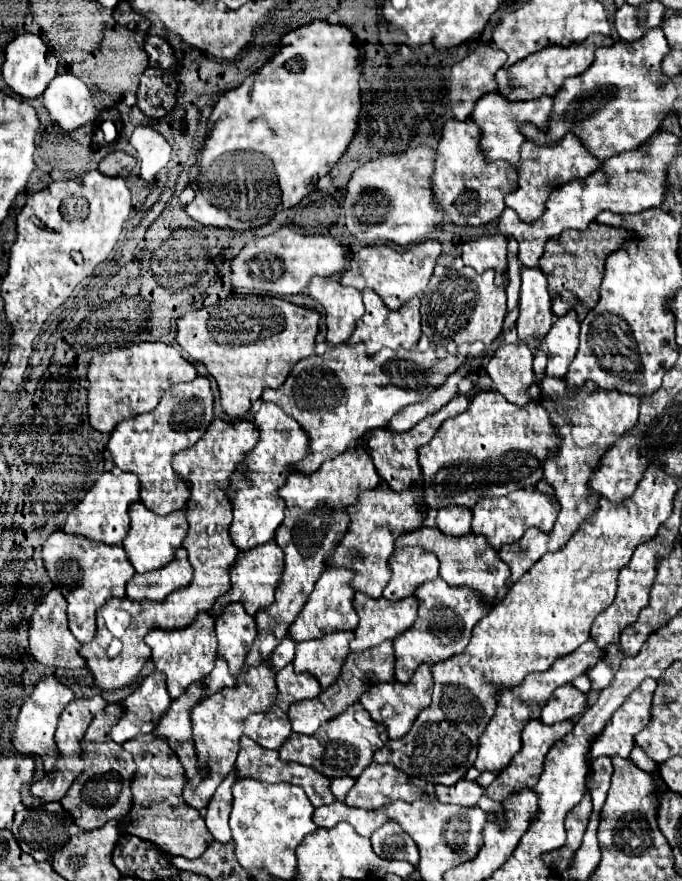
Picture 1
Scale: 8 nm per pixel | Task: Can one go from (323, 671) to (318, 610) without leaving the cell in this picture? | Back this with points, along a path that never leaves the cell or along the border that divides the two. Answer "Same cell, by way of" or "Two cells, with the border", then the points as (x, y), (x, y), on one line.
Two cells, with the border (296, 643), (301, 643), (307, 640), (321, 639), (325, 636), (332, 635), (333, 632), (347, 631), (352, 633)

